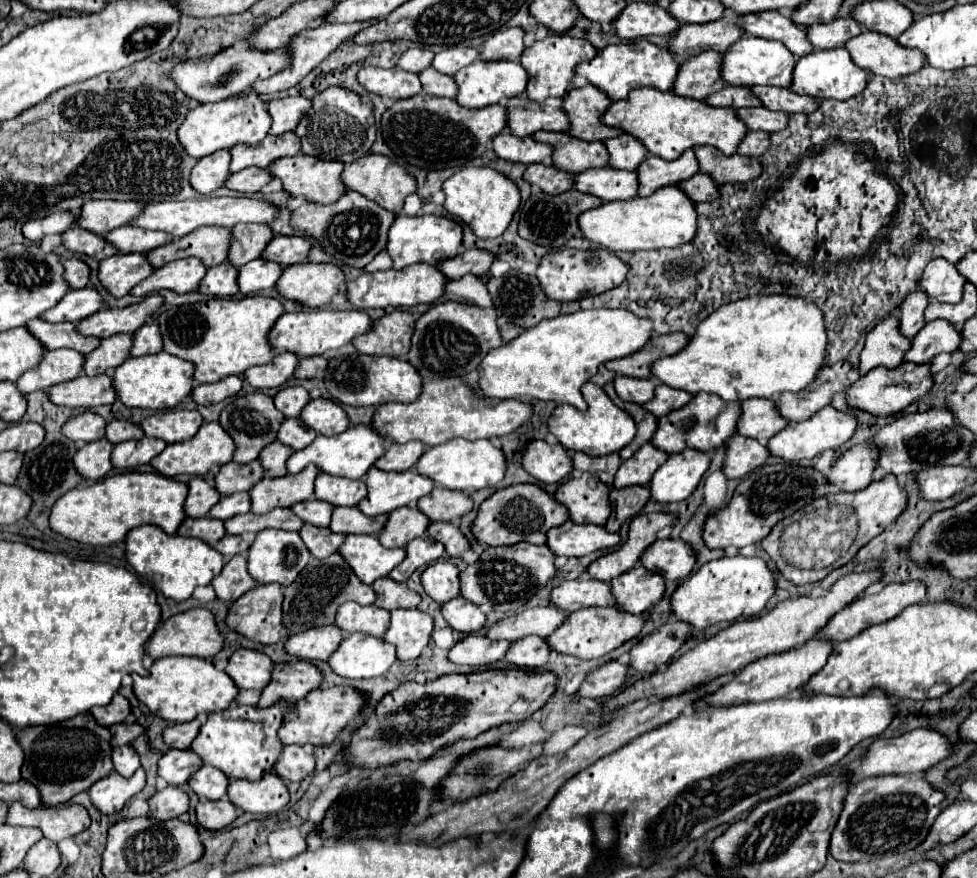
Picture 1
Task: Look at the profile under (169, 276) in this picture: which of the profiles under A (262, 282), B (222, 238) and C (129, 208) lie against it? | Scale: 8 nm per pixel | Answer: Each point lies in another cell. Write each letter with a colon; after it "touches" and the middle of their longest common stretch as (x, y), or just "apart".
A: apart
B: touches (185, 257)
C: apart

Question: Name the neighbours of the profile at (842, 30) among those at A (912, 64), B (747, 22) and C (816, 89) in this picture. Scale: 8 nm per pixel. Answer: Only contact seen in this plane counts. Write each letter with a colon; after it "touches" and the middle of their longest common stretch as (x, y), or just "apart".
A: touches (853, 37)
B: touches (809, 38)
C: touches (829, 48)

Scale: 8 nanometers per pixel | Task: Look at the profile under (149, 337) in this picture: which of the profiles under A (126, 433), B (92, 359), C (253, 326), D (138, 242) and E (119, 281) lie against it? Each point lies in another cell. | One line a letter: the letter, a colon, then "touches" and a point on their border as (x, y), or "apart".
A: apart
B: touches (131, 345)
C: touches (161, 336)
D: apart
E: apart

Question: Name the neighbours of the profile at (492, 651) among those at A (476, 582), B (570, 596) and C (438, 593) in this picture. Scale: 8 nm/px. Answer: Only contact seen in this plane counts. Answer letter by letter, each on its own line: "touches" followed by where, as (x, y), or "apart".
A: apart
B: apart
C: apart

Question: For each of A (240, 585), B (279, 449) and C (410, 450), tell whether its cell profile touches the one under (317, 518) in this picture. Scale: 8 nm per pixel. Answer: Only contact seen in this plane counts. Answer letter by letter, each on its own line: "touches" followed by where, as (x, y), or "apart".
A: apart
B: apart
C: apart

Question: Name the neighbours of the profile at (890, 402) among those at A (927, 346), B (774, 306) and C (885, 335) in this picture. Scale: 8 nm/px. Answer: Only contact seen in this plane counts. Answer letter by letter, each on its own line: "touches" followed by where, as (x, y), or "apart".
A: touches (916, 363)
B: apart
C: touches (884, 366)

